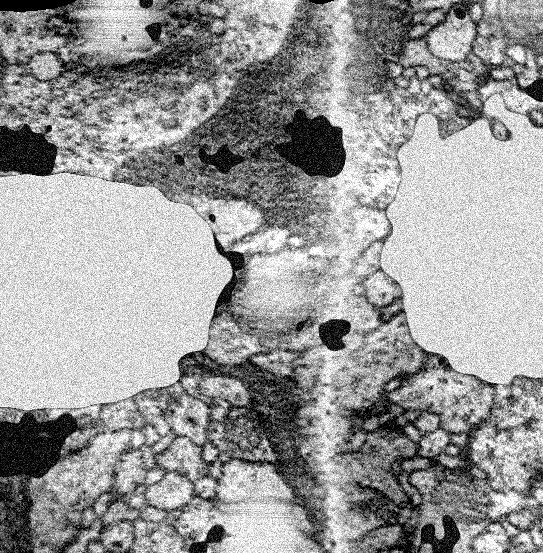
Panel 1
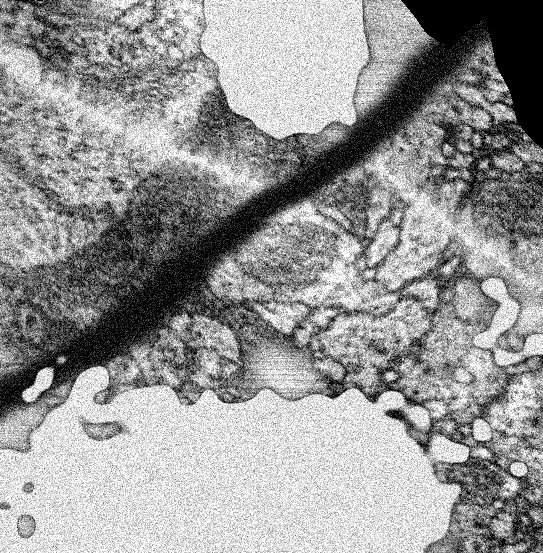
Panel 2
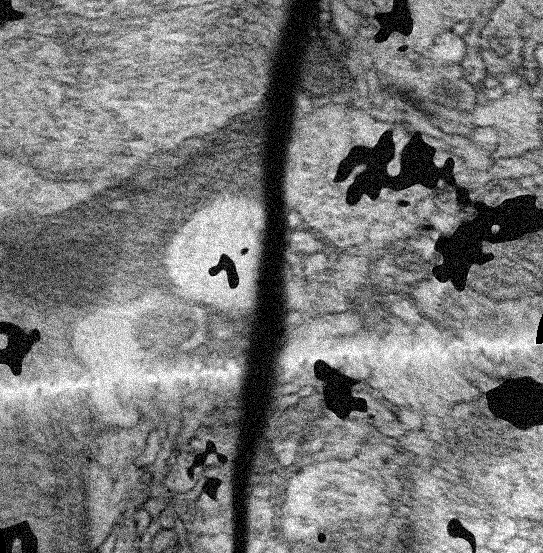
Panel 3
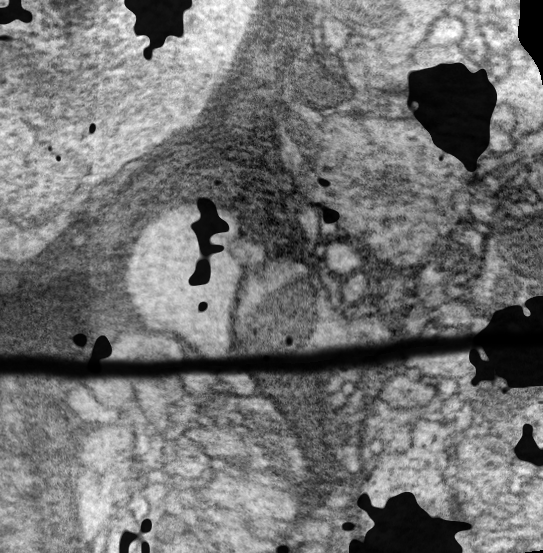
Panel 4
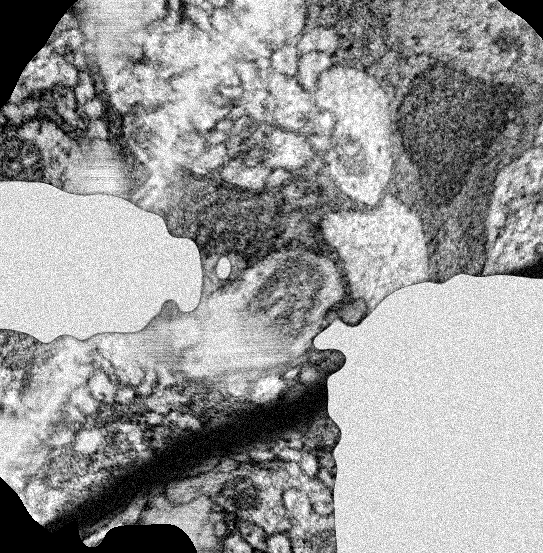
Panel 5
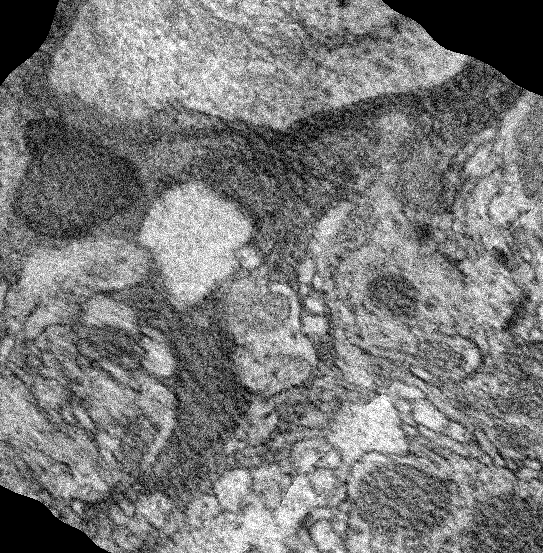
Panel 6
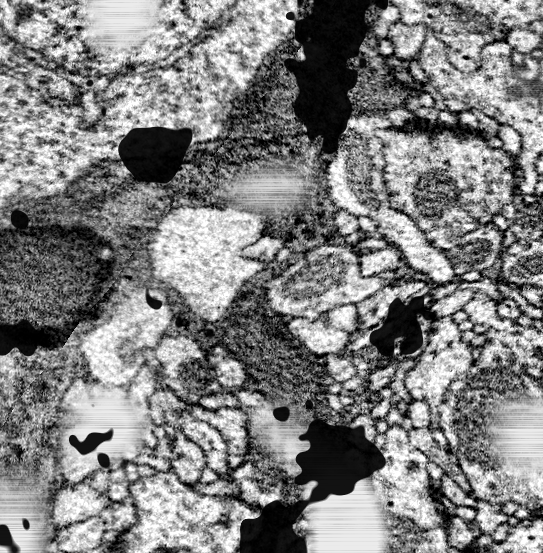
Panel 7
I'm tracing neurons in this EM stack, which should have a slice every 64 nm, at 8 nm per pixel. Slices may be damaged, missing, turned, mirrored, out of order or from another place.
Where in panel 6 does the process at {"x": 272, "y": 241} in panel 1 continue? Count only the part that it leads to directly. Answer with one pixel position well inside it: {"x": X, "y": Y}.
{"x": 248, "y": 258}

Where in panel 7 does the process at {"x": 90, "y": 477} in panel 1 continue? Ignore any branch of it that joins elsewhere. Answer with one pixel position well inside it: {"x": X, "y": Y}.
{"x": 74, "y": 503}

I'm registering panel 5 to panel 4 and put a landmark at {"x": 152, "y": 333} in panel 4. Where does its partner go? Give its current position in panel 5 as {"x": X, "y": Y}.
{"x": 380, "y": 194}

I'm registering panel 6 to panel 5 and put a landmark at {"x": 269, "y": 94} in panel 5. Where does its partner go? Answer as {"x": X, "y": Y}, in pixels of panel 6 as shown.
{"x": 47, "y": 328}

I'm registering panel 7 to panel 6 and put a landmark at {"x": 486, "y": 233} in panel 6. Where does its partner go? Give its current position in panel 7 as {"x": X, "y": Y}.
{"x": 463, "y": 81}

